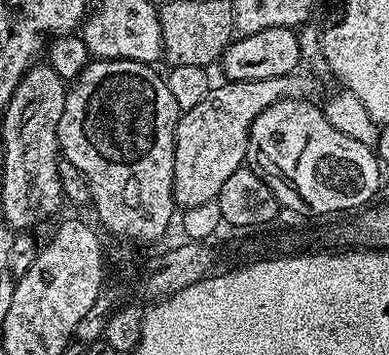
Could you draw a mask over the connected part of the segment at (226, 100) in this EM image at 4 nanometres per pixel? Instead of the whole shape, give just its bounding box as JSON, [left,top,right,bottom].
[172,70,320,210]

